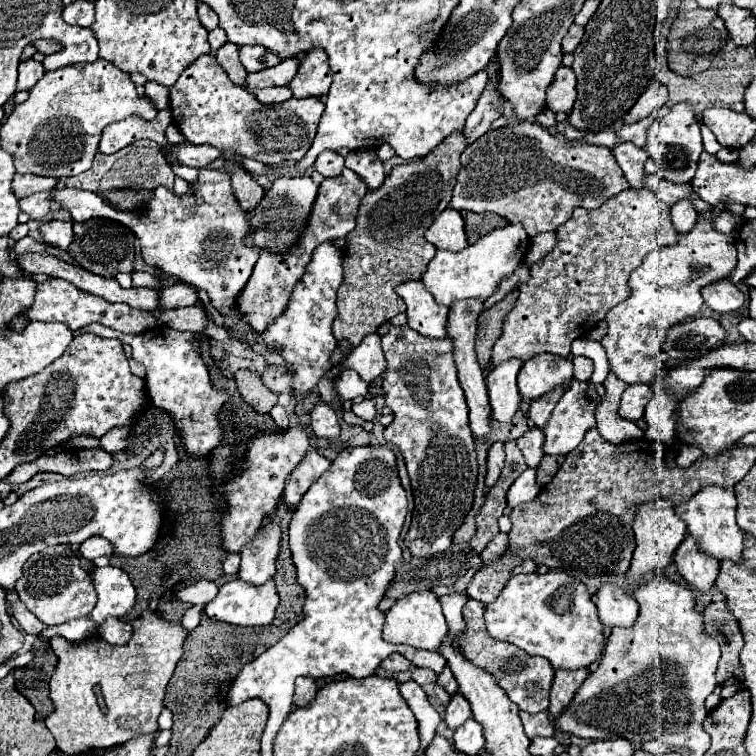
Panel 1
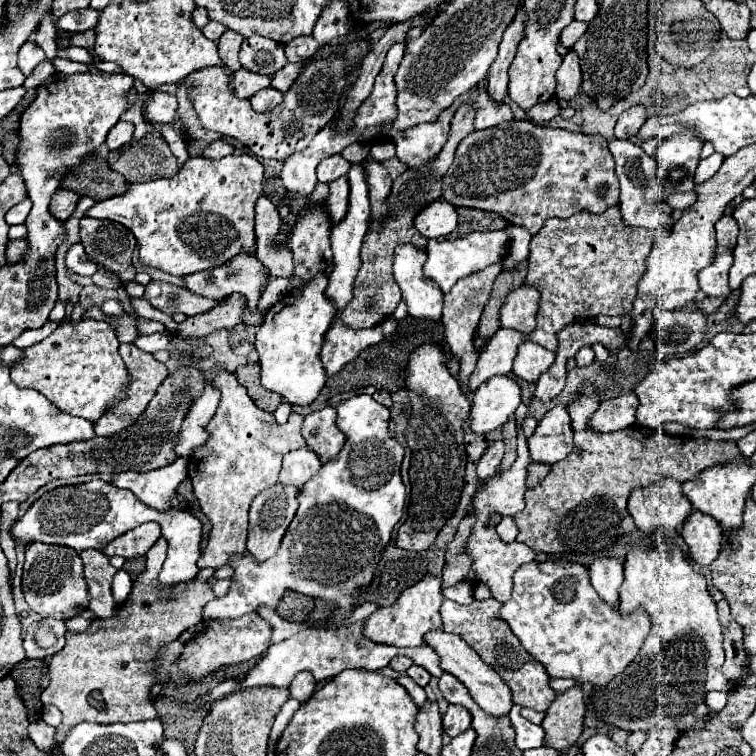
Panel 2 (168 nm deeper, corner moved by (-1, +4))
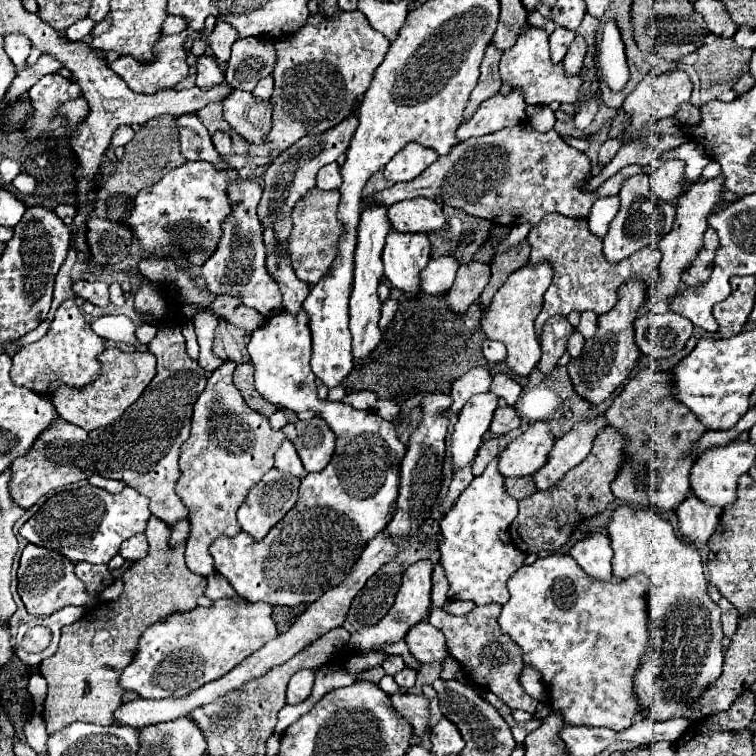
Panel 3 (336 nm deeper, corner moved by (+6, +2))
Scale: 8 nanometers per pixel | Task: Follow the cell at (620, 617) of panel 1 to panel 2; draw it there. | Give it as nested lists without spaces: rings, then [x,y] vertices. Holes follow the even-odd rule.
[[[598,557],[590,565],[590,579],[592,587],[598,591],[600,597],[604,597],[608,603],[618,603],[618,587],[624,579],[622,563],[616,557]]]

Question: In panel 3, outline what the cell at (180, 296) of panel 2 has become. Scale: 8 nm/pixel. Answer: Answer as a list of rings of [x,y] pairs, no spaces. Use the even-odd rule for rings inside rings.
[[[219,295],[215,297],[215,301],[207,307],[207,311],[211,311],[213,315],[217,315],[219,319],[239,327],[239,329],[245,329],[245,331],[255,331],[261,321],[265,321],[265,315],[257,313],[255,309],[249,309],[241,303],[239,297],[233,297],[233,295]]]

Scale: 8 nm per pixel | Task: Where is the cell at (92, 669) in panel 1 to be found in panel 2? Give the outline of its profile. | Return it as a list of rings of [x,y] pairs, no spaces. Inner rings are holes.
[[[160,537],[156,545],[146,555],[146,569],[136,577],[132,595],[116,607],[114,615],[108,619],[92,619],[90,627],[82,633],[68,631],[66,645],[60,653],[50,659],[50,677],[52,683],[42,691],[42,703],[56,705],[62,711],[62,723],[56,729],[56,739],[62,741],[66,733],[78,725],[80,721],[94,721],[94,723],[128,723],[128,721],[146,721],[156,717],[156,709],[150,701],[150,689],[156,685],[156,675],[152,673],[154,655],[160,651],[162,645],[174,641],[182,631],[194,627],[202,621],[202,609],[208,601],[216,599],[208,581],[190,579],[186,583],[162,585],[158,581],[158,573],[166,559],[168,541]]]

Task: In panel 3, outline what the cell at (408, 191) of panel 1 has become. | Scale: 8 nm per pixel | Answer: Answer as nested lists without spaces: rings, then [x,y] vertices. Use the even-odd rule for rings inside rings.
[[[489,45],[487,51],[485,51],[485,57],[483,57],[483,63],[481,63],[479,83],[477,83],[477,87],[471,91],[471,99],[469,99],[469,103],[467,103],[467,107],[465,107],[463,123],[465,123],[465,119],[473,117],[473,113],[477,111],[477,107],[479,107],[485,99],[489,99],[489,97],[493,97],[495,93],[499,93],[499,89],[501,89],[501,79],[499,79],[499,69],[497,69],[499,59],[501,59],[501,53],[499,53],[493,45]]]

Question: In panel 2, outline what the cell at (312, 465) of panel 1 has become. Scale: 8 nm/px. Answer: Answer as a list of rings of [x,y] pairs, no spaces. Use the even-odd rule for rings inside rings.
[[[306,447],[294,449],[294,451],[286,453],[282,459],[280,481],[302,487],[312,475],[316,475],[320,471],[320,467],[322,467],[322,463],[320,463],[318,455],[314,455],[314,451],[306,449]]]

